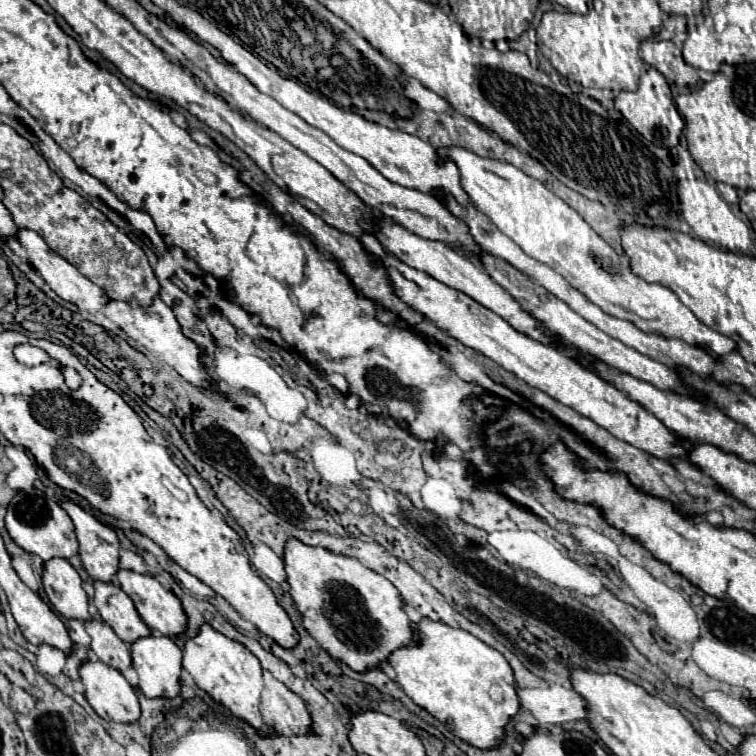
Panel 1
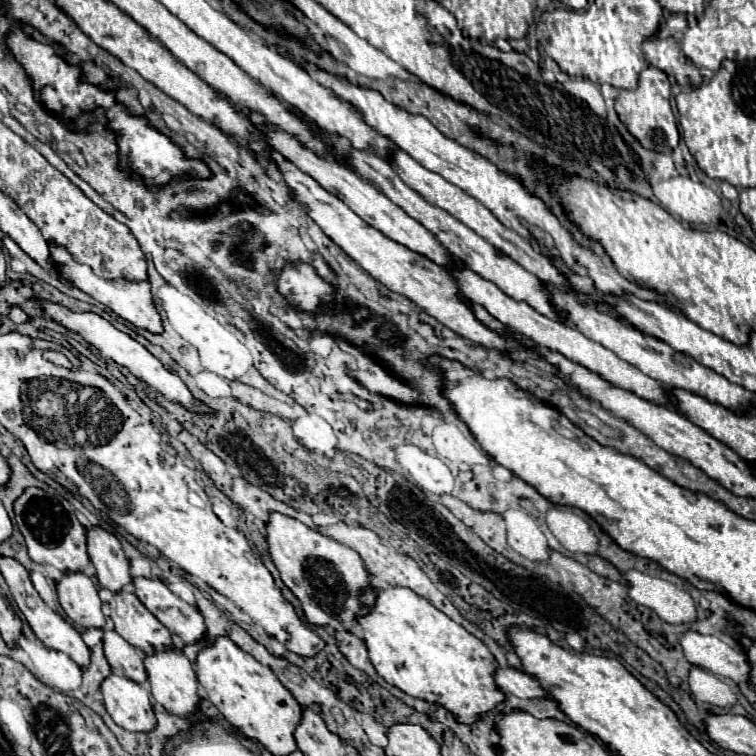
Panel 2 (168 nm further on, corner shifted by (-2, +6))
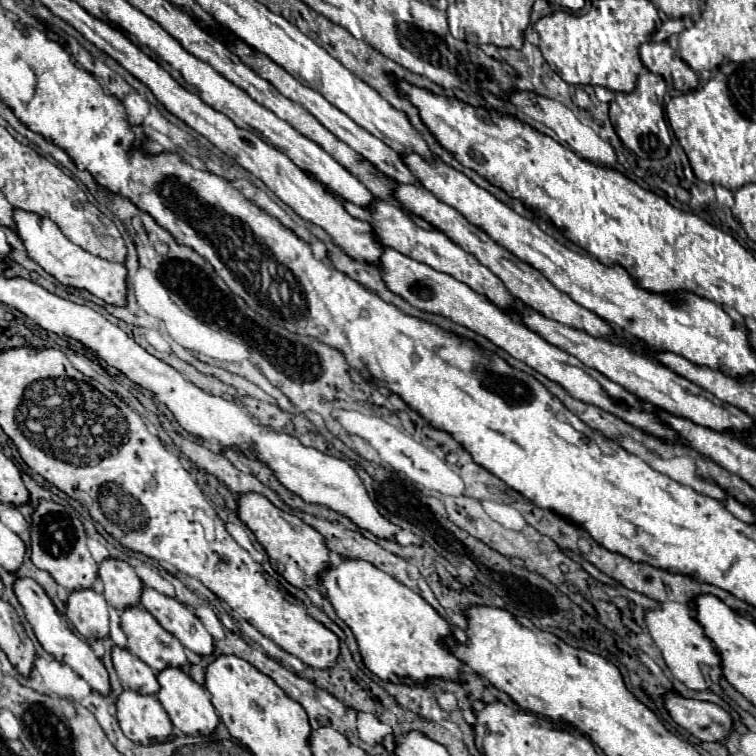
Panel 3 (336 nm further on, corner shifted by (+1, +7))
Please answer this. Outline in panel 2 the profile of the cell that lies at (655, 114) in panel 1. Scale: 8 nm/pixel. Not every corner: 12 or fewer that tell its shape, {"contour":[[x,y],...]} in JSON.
{"contour":[[656,67],[618,93],[616,113],[646,149],[680,141],[670,81]]}

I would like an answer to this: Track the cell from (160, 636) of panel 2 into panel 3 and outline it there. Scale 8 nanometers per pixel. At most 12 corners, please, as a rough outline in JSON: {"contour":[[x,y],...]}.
{"contour":[[141,606],[121,614],[129,652],[155,672],[189,664],[185,648]]}

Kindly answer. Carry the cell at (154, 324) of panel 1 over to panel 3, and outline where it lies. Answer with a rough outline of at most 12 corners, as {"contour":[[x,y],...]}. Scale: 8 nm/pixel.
{"contour":[[13,210],[31,260],[61,284],[125,306],[127,270],[69,242],[53,220]]}

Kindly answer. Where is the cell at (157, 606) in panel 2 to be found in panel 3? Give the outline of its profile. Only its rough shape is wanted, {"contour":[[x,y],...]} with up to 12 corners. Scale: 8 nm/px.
{"contour":[[143,588],[141,606],[199,656],[213,638],[191,608]]}

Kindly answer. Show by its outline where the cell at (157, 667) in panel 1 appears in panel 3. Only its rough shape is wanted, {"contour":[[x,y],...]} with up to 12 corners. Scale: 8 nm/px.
{"contour":[[181,668],[157,676],[157,700],[173,726],[213,738],[209,692]]}

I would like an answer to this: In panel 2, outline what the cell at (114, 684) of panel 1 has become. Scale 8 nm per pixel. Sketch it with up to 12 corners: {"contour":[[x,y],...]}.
{"contour":[[122,675],[100,683],[108,715],[126,731],[156,725],[148,691]]}

